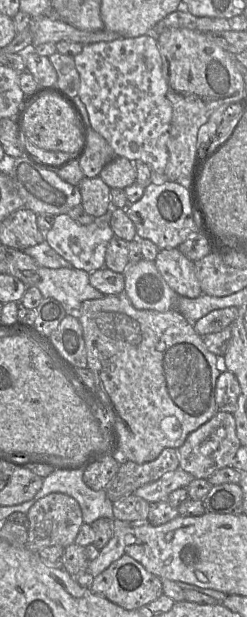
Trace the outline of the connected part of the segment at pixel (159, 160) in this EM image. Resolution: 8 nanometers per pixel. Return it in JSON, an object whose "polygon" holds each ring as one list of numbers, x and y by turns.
{"polygon":[[145,34,134,38,86,44,73,59,80,78,78,97,88,112,91,128,107,141,115,156,144,162,156,179,165,179,172,106,167,98,167,84,163,77,156,36]]}

